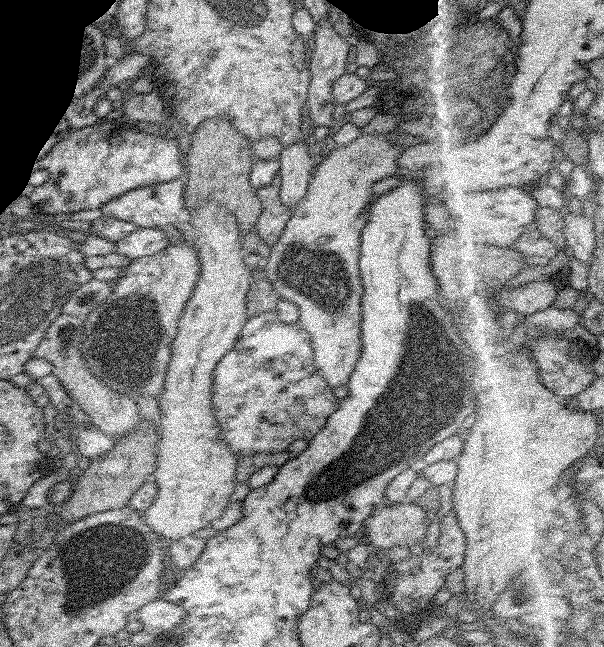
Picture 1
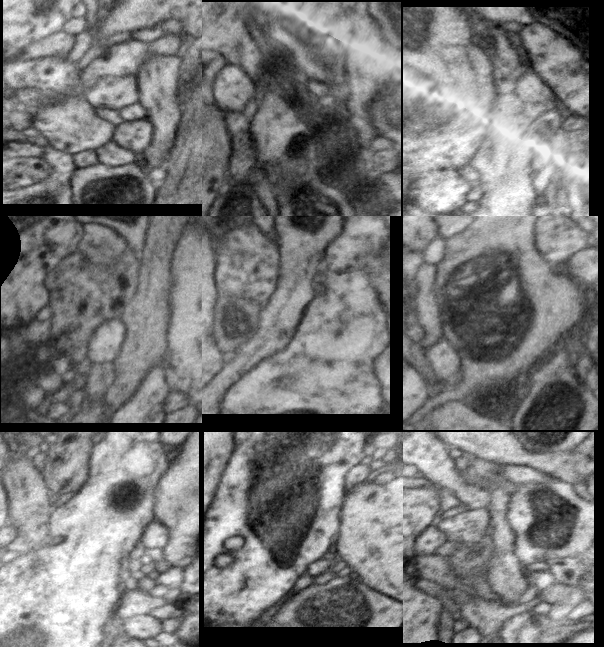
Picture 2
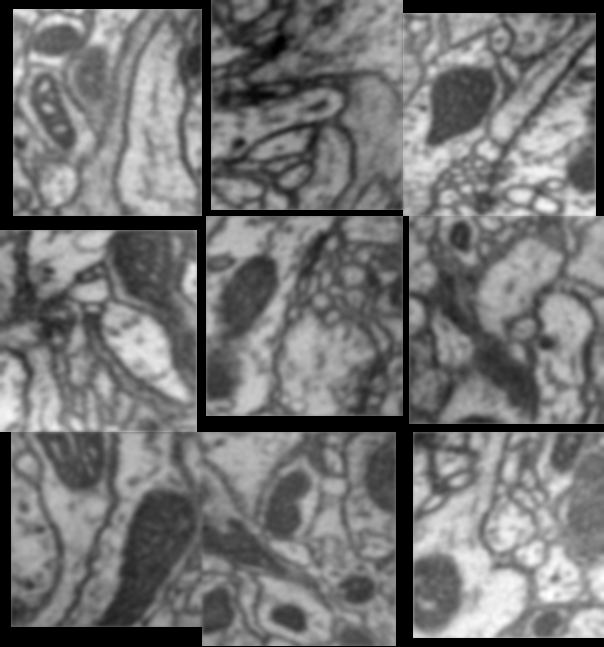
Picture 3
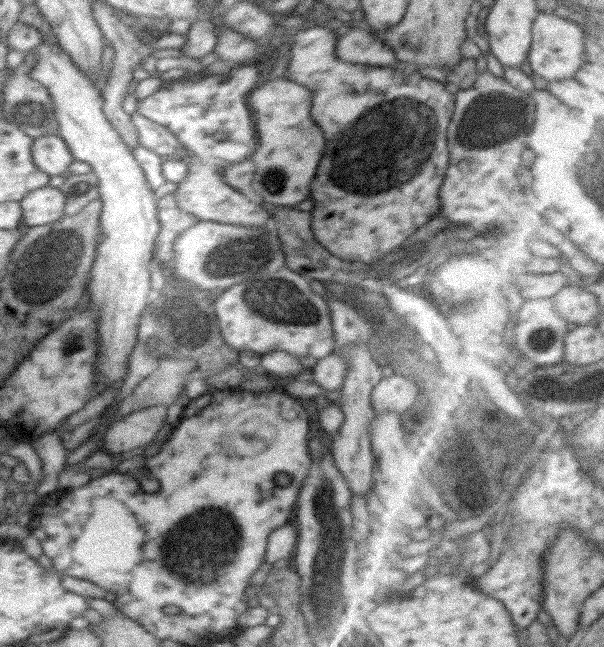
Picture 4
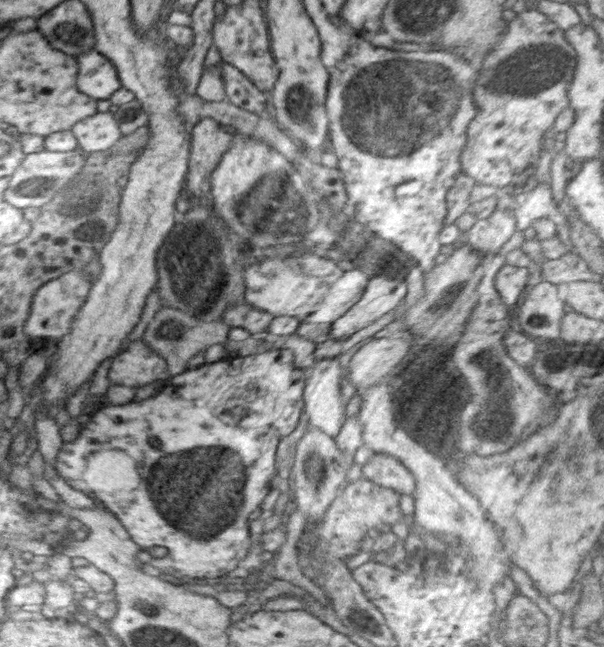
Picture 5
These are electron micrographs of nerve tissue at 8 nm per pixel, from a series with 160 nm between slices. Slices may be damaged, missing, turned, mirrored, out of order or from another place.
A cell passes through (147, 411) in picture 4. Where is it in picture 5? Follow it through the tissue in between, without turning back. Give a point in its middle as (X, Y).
(138, 365)

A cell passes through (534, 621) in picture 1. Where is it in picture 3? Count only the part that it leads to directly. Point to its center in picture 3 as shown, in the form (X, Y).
(300, 554)

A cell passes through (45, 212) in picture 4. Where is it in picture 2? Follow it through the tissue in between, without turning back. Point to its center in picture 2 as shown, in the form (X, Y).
(137, 136)

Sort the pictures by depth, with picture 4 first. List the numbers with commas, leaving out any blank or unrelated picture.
4, 5, 2, 3, 1

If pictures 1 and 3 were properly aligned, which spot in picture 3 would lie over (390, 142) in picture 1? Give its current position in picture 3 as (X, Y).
(538, 276)

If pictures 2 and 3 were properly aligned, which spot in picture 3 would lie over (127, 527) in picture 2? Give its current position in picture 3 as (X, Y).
(455, 132)

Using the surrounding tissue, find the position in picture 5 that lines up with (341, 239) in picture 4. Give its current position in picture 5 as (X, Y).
(372, 200)

